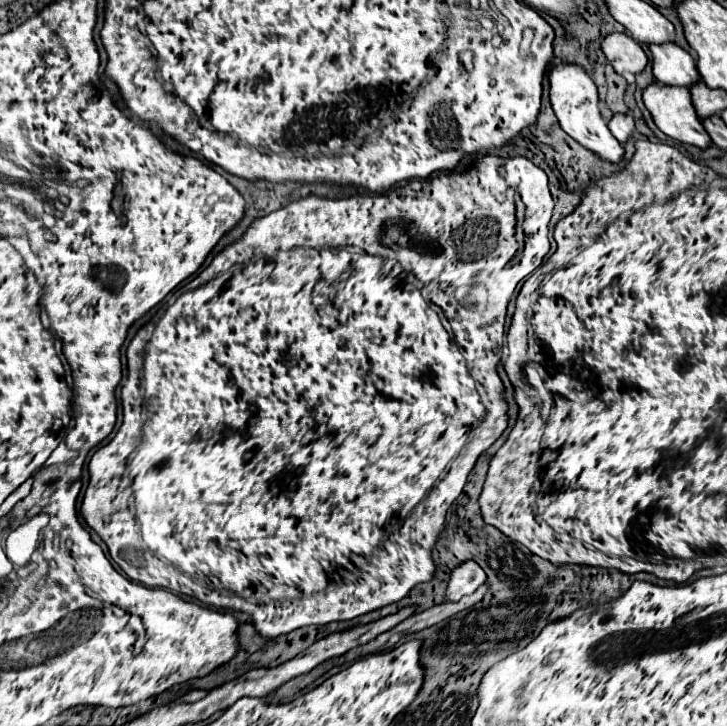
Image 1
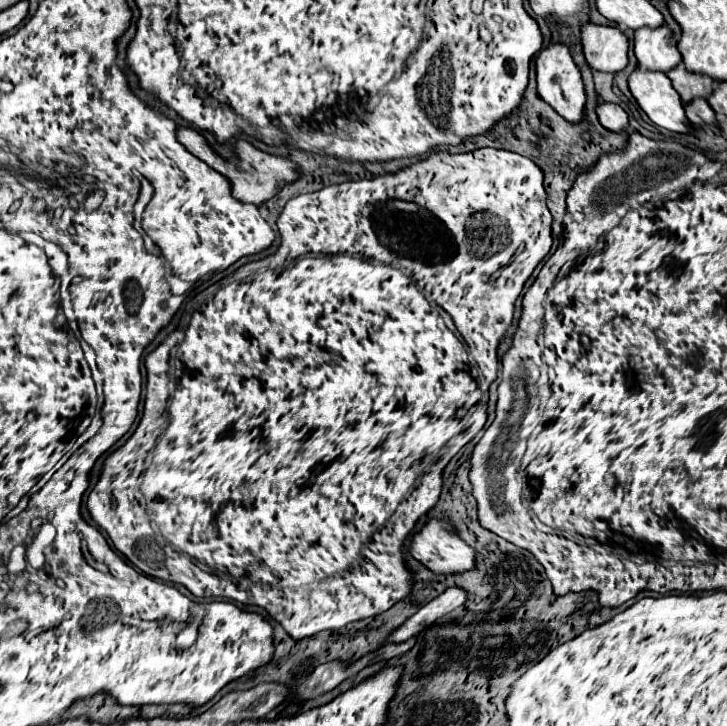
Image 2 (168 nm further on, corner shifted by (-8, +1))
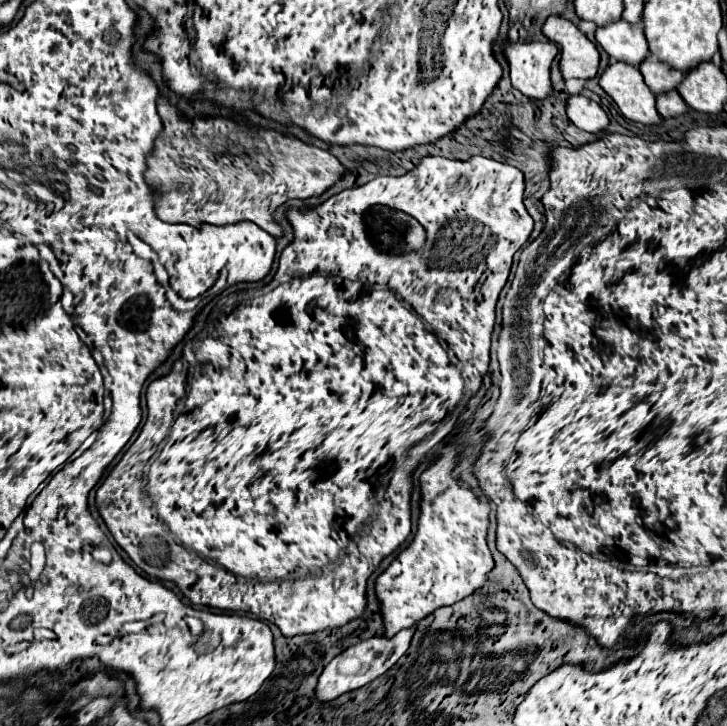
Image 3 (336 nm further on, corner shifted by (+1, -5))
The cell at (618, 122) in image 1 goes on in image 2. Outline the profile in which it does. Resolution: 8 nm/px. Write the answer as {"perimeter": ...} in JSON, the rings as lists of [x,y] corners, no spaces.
{"perimeter":[[[599,102],[595,106],[595,114],[601,122],[601,126],[605,126],[611,132],[623,132],[629,124],[627,120],[627,112],[619,106],[619,104],[611,104],[611,102]]]}

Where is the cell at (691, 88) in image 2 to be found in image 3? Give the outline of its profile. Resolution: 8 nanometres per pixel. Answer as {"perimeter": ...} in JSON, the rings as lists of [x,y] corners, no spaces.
{"perimeter":[[[648,56],[644,64],[640,64],[640,72],[648,84],[648,88],[658,96],[668,90],[676,90],[678,84],[684,80],[682,72],[670,70],[666,64],[660,64],[656,56]]]}

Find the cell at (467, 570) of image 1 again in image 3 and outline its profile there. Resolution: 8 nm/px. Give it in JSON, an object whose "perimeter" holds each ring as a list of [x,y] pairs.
{"perimeter":[[[416,626],[404,628],[404,630],[400,630],[398,634],[394,634],[392,638],[372,636],[372,638],[368,638],[368,640],[358,642],[356,646],[350,646],[346,652],[338,654],[338,656],[324,668],[324,672],[320,674],[320,680],[318,680],[318,686],[316,686],[316,696],[318,696],[318,700],[322,700],[322,702],[334,700],[334,696],[340,696],[340,694],[344,694],[344,692],[356,690],[356,688],[364,686],[364,684],[372,682],[374,678],[382,676],[388,668],[392,668],[392,666],[404,656],[404,652],[408,650],[410,640],[412,640],[412,636],[414,636],[414,630],[416,630]]]}

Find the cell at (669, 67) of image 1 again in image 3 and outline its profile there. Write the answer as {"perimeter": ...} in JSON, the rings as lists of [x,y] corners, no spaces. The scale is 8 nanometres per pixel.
{"perimeter":[[[626,20],[600,26],[596,30],[596,40],[610,54],[612,60],[640,66],[650,56],[650,46],[644,34],[644,26],[630,24]]]}

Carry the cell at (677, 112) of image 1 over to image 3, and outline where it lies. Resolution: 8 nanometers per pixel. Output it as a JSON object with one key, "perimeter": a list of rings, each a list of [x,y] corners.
{"perimeter":[[[614,62],[600,78],[600,86],[618,104],[620,112],[640,124],[662,124],[664,118],[656,110],[656,96],[646,86],[636,66]]]}

